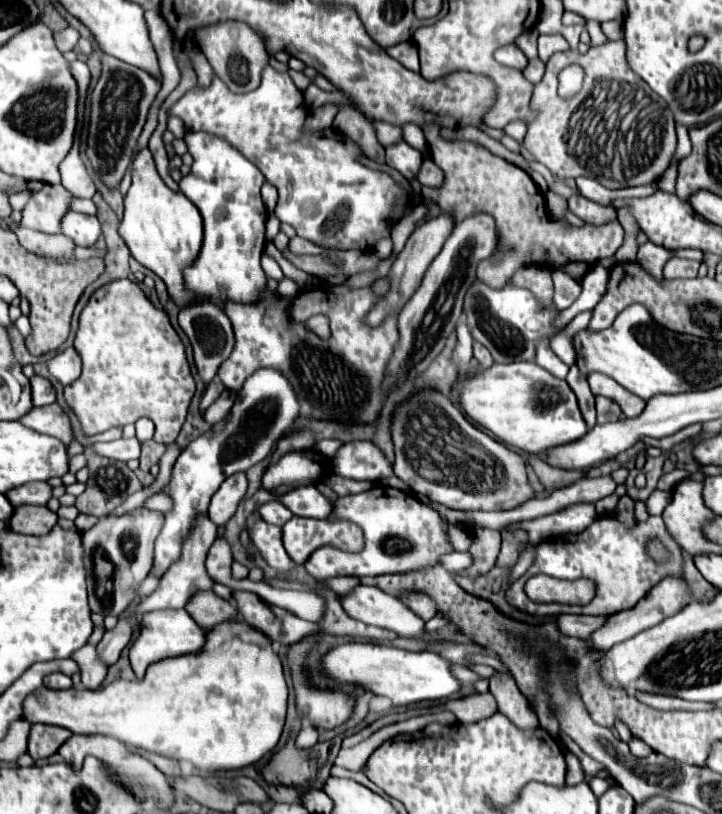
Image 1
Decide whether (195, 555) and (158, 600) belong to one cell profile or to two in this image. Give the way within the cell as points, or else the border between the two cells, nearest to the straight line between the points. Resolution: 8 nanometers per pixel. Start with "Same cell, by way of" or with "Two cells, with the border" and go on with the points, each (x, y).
Same cell, by way of (178, 580)

